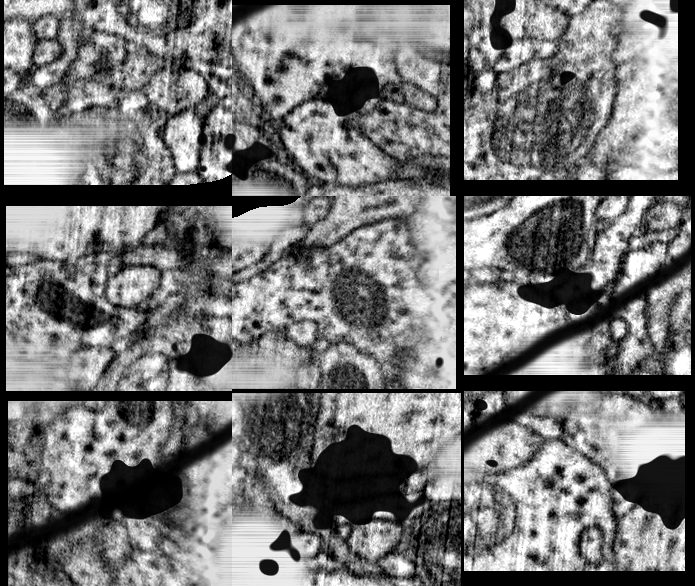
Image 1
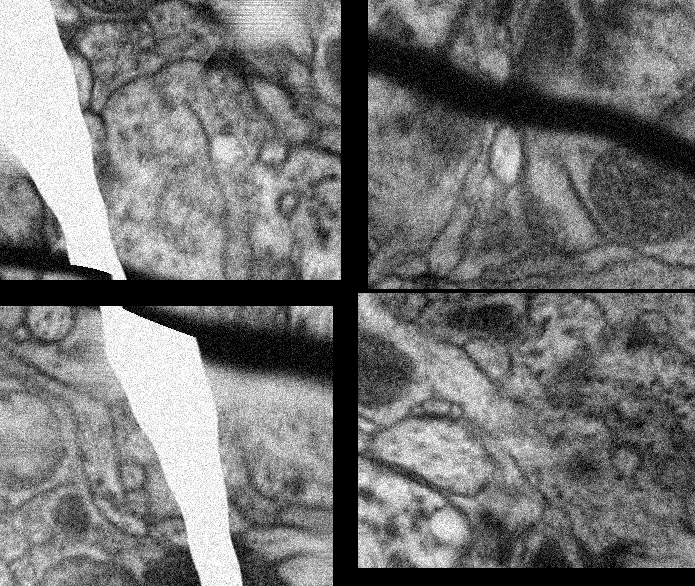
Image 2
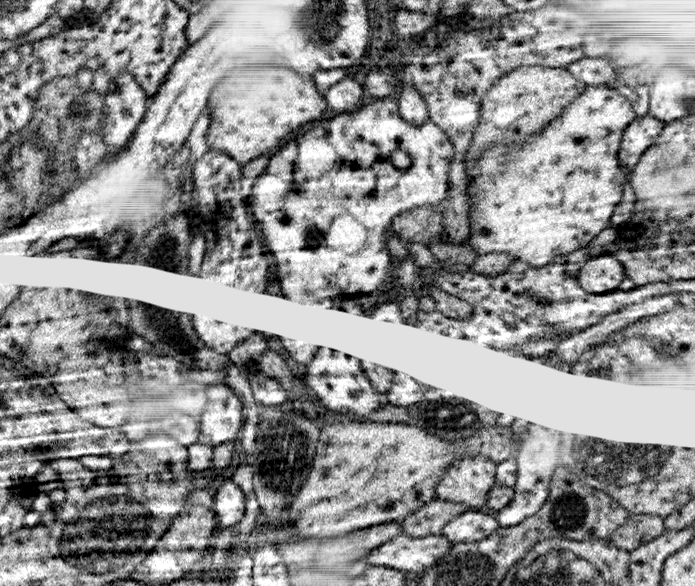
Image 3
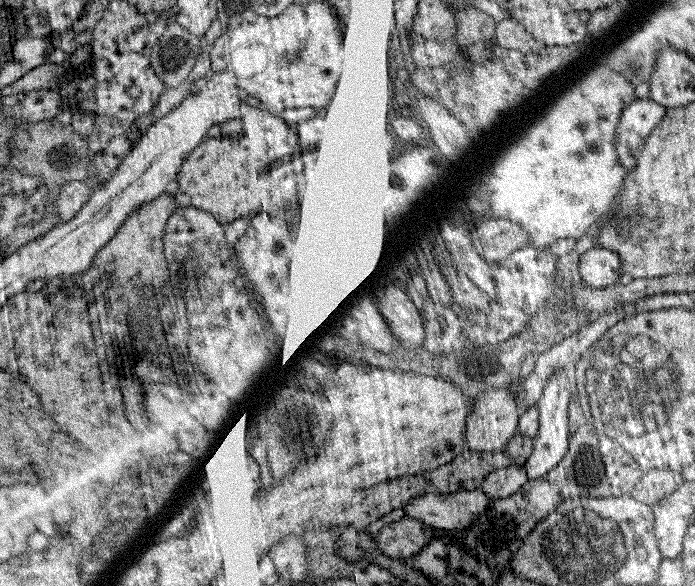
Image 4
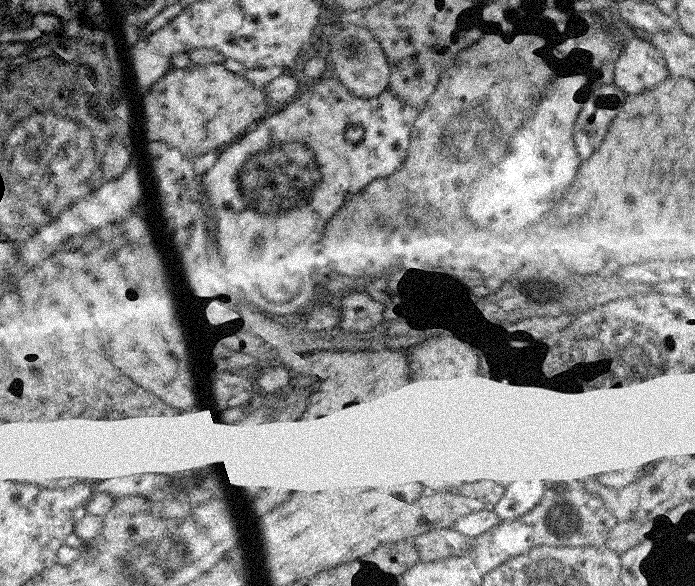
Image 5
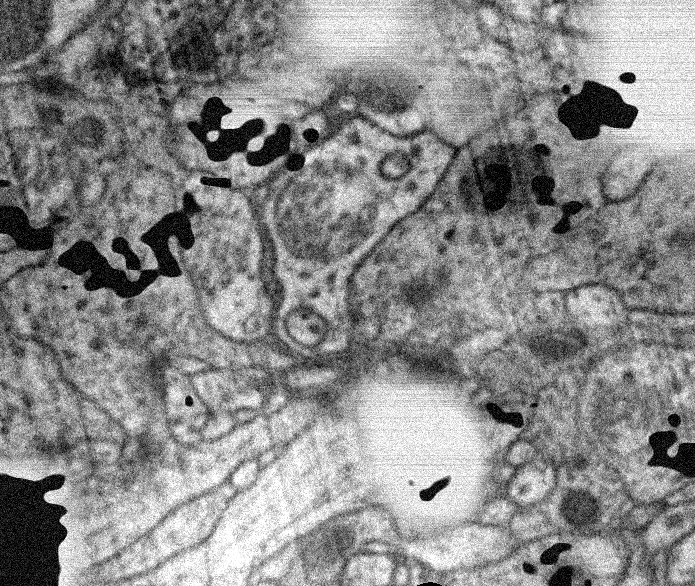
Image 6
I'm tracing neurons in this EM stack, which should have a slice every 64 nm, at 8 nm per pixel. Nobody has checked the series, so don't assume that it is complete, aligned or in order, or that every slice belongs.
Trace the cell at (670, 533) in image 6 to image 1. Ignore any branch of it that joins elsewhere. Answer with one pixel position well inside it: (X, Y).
(182, 133)

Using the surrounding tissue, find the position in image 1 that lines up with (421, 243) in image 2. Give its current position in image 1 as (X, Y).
(295, 523)

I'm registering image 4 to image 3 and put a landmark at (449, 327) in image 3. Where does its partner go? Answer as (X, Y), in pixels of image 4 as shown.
(465, 314)

